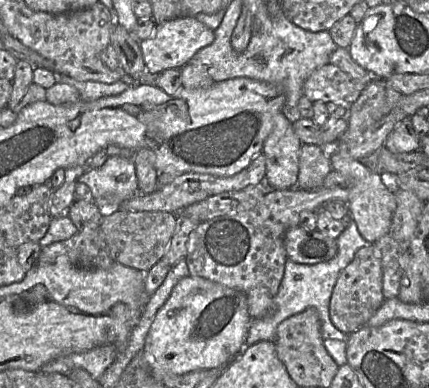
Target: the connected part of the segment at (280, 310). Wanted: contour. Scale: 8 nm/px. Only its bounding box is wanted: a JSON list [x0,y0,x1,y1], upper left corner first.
[245,218,370,347]

